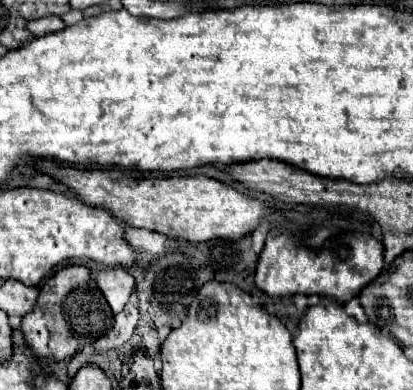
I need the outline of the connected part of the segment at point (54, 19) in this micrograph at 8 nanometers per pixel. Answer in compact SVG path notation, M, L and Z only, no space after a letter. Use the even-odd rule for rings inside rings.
M46 16L42 20L32 20L28 24L30 32L34 36L46 36L46 34L52 34L52 32L60 32L64 30L64 22L58 18L58 16Z

